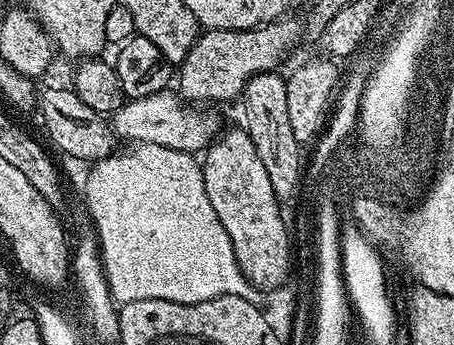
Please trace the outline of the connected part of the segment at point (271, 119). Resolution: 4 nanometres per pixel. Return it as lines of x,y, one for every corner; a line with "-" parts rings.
267,72
251,78
246,83
241,96
243,103
244,130
250,135
257,155
272,182
273,191
277,199
286,201
301,183
303,159
301,163
301,144
293,135
293,127
289,120
289,107
286,104
286,78
278,72

